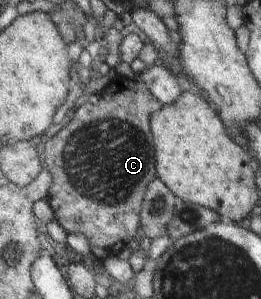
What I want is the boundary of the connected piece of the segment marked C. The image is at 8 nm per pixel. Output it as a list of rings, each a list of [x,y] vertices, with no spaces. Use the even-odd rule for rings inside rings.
[[[113,75],[113,79],[100,91],[98,96],[78,107],[72,120],[68,122],[65,127],[60,129],[58,134],[44,144],[43,153],[46,169],[51,172],[51,177],[53,179],[47,199],[53,209],[55,219],[68,234],[76,232],[82,233],[82,235],[88,239],[91,253],[100,261],[116,259],[117,254],[119,254],[124,247],[128,246],[128,242],[134,238],[134,235],[138,233],[138,227],[142,225],[143,199],[148,191],[150,181],[156,177],[156,169],[154,169],[154,167],[156,167],[155,142],[151,131],[151,118],[161,106],[162,104],[153,96],[153,93],[149,91],[149,87],[146,87],[142,80],[136,81],[124,76],[118,77]]]

